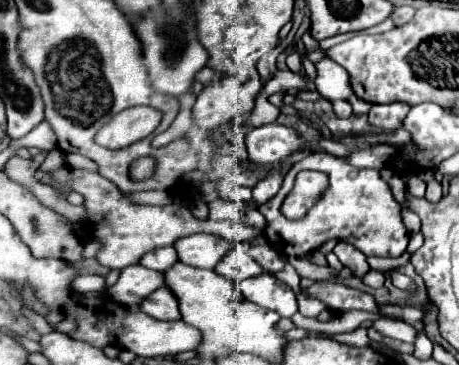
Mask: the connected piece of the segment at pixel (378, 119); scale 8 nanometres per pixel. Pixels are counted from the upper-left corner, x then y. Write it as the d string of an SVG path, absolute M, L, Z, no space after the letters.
M403 102L393 104L373 104L369 110L369 124L387 132L393 132L401 126L403 118L407 116L409 106Z

